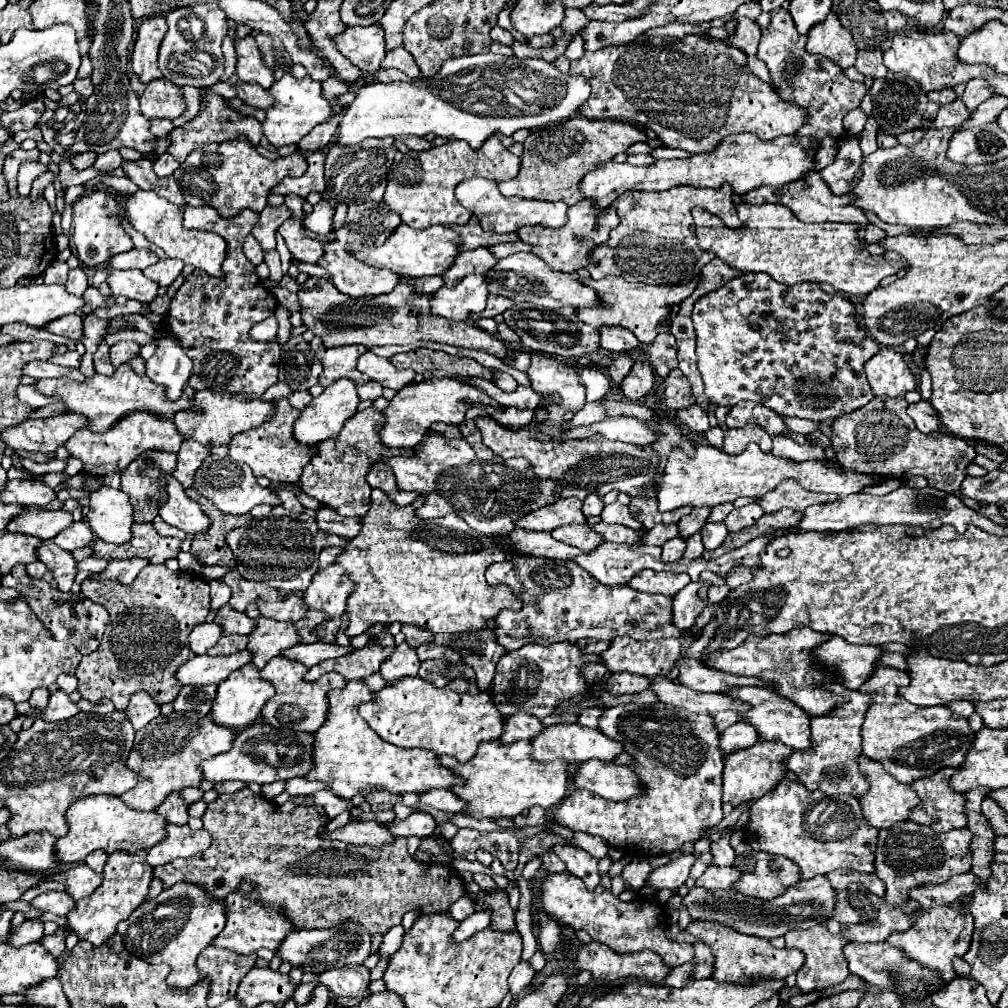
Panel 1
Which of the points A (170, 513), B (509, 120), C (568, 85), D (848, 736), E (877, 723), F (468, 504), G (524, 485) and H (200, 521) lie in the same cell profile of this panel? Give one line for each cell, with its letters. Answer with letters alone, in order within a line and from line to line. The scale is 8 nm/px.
A H
B C
D
E
F G

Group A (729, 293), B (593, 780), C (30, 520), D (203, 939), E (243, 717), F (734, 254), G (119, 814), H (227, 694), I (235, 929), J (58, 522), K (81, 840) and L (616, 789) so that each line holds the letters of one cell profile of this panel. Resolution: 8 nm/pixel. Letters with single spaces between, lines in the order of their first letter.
A
B L
C J
D
E H
F
G K
I

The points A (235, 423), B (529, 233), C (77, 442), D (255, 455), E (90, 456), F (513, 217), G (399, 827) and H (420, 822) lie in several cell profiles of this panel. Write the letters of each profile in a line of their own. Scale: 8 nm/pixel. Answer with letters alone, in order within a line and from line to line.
A
B
C E
D
F
G H

